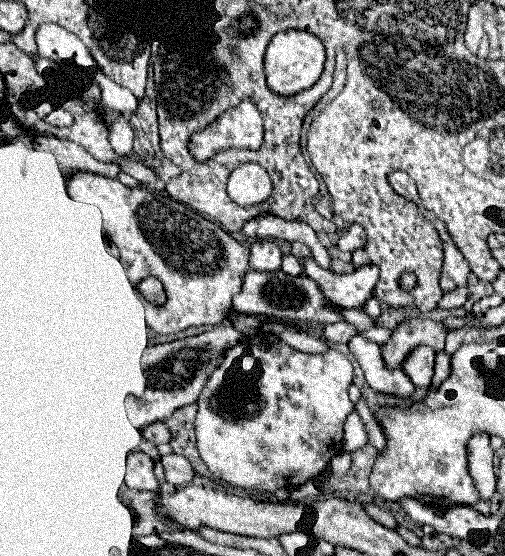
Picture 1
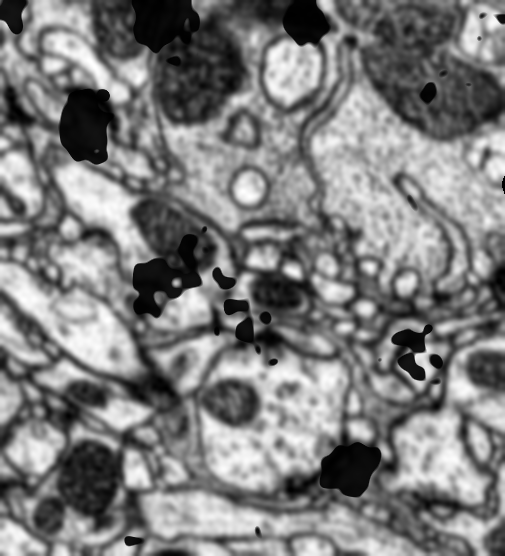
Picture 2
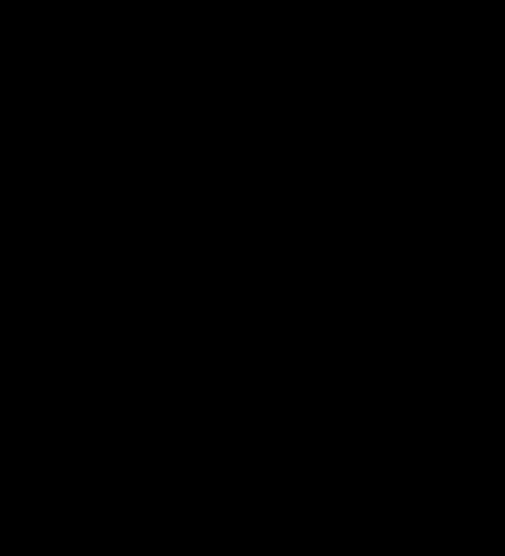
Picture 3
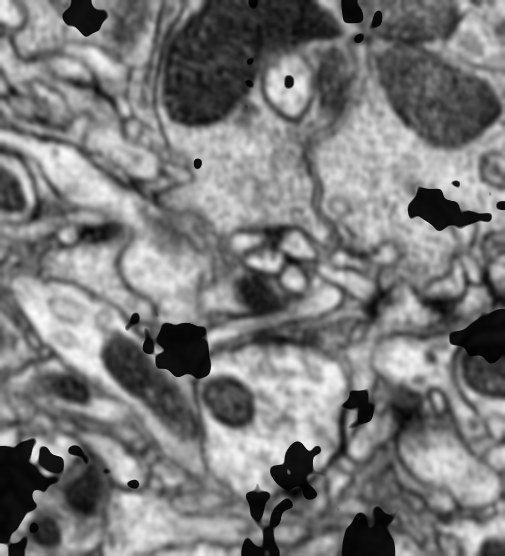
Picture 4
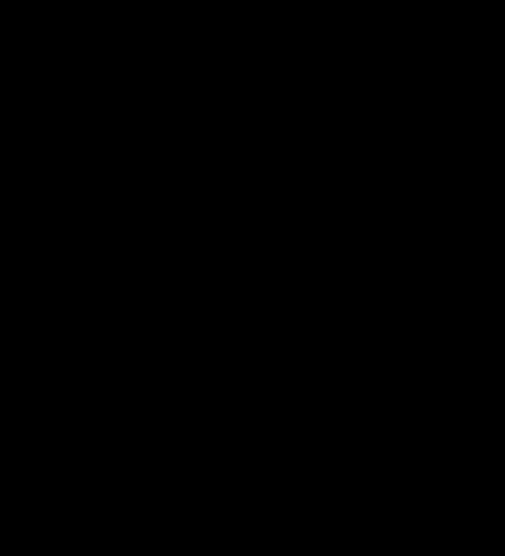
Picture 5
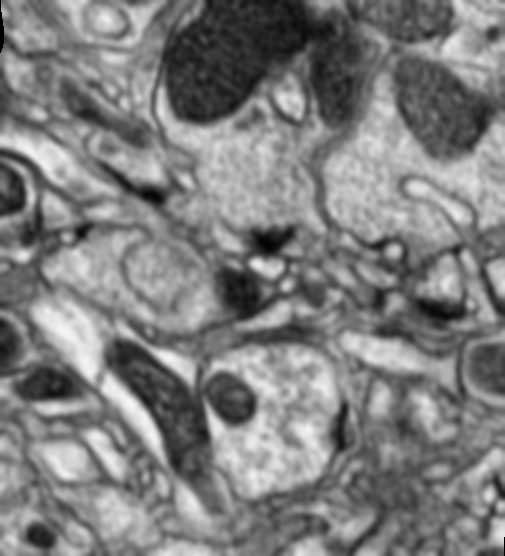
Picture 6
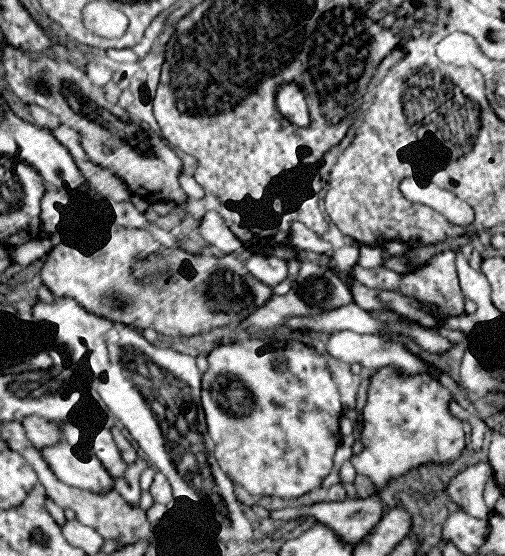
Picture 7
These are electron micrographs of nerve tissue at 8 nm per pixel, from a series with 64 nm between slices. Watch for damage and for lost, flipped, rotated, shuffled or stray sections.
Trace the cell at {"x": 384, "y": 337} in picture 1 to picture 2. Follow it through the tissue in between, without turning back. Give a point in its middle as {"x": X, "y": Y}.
{"x": 369, "y": 336}

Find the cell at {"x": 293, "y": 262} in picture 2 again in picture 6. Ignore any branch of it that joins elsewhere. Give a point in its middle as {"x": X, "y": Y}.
{"x": 287, "y": 286}

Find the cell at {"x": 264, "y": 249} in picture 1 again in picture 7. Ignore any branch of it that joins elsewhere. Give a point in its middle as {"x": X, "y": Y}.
{"x": 270, "y": 269}

